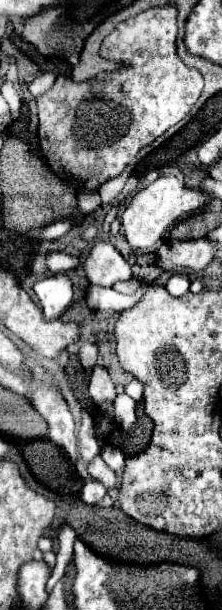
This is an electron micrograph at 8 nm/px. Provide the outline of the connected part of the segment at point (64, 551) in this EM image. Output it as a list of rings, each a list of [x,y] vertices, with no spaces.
[[[63,526],[63,530],[61,530],[61,534],[59,534],[59,538],[57,538],[57,564],[55,564],[55,572],[53,572],[51,580],[49,580],[49,590],[51,590],[51,586],[63,576],[65,566],[71,562],[75,538],[77,538],[75,530],[73,530],[71,526]]]

